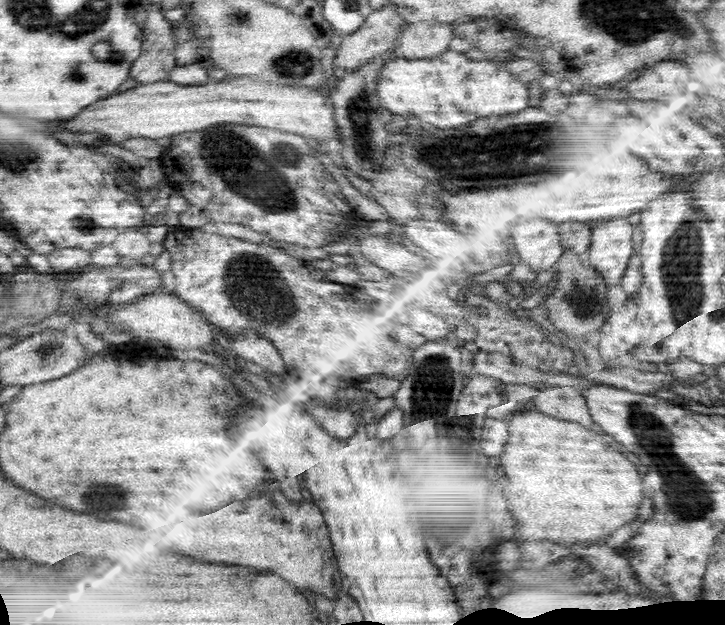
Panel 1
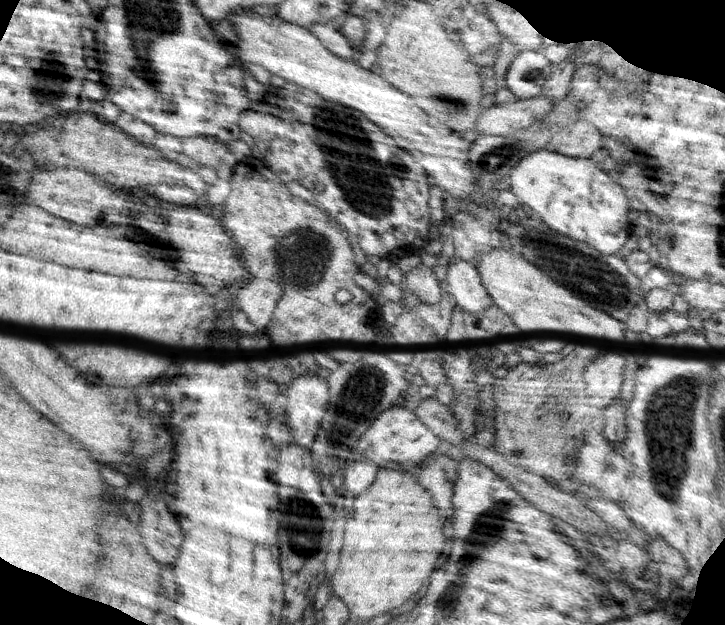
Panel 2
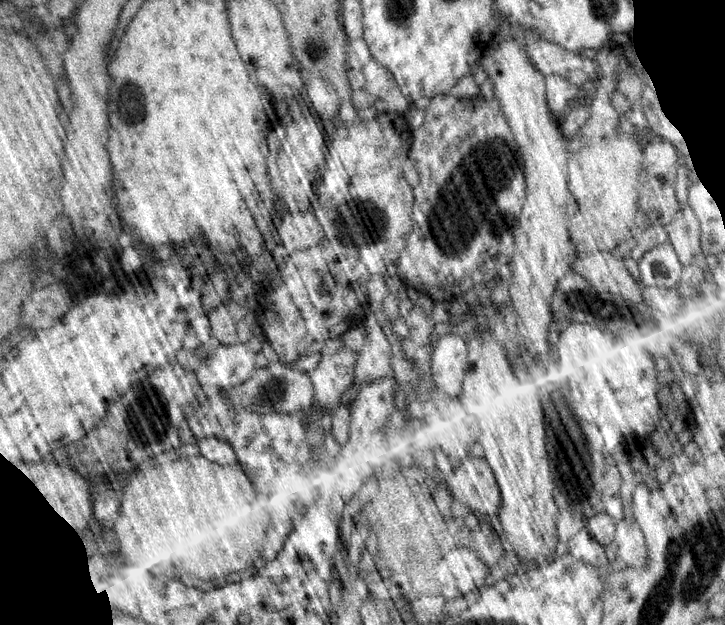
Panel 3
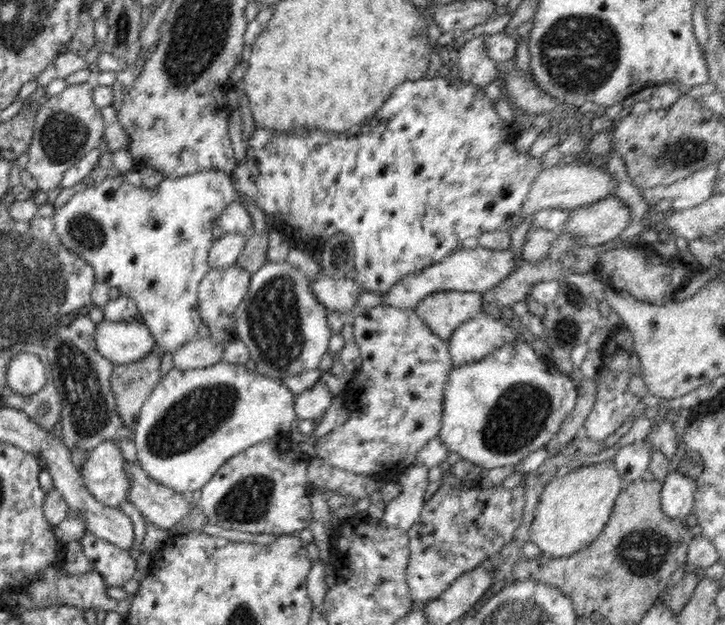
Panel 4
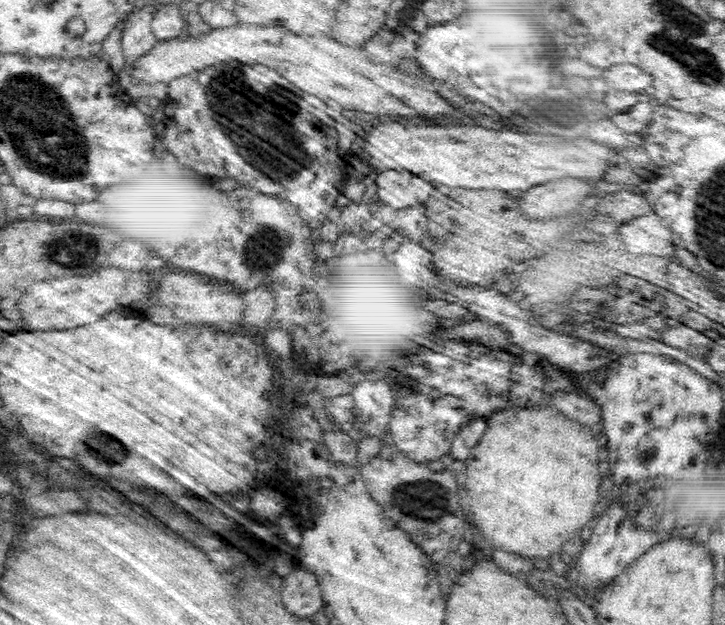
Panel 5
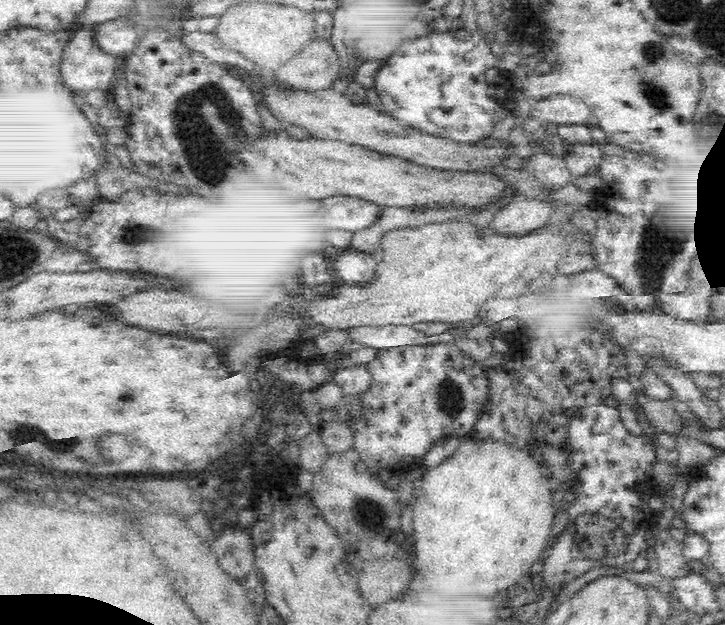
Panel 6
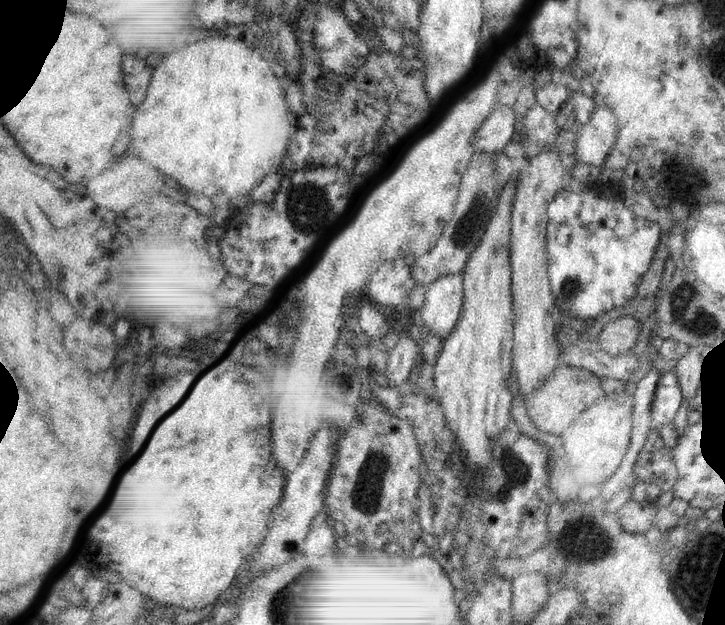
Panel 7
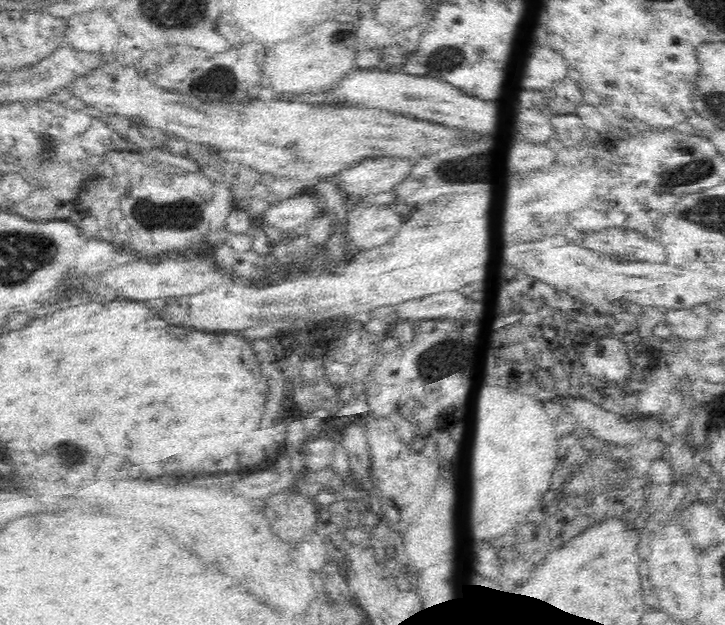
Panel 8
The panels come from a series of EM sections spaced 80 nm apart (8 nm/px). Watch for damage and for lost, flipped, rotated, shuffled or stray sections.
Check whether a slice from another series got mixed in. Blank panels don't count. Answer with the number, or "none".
4

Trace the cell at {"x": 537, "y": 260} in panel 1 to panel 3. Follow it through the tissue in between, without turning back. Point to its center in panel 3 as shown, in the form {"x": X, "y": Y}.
{"x": 472, "y": 483}

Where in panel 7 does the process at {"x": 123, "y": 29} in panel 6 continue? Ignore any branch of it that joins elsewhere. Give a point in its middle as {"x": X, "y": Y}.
{"x": 528, "y": 594}

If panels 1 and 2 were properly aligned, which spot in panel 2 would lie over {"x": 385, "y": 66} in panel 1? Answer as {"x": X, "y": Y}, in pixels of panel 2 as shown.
{"x": 529, "y": 145}

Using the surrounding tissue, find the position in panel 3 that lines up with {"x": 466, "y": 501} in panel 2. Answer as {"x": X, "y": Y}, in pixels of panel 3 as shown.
{"x": 293, "y": 546}

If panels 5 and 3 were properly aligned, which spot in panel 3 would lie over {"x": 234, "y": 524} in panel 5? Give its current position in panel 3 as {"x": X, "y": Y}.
{"x": 101, "y": 236}

